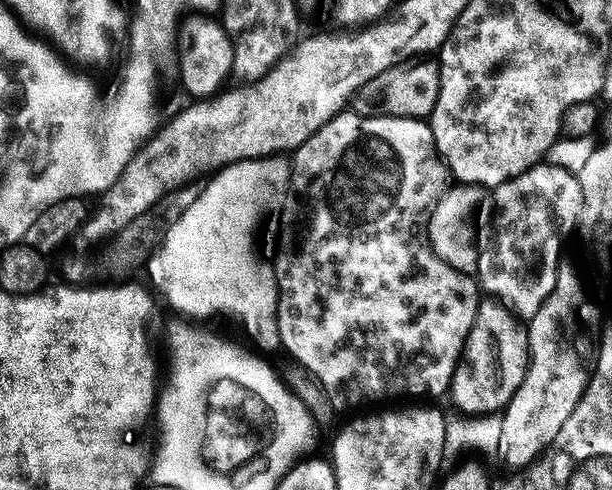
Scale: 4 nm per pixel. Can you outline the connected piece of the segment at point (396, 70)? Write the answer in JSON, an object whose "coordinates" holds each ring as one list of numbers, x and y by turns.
{"coordinates":[[408,60,385,68,381,76,373,76,352,95,349,106,366,118,422,118,430,115,439,91,439,64,435,60]]}

